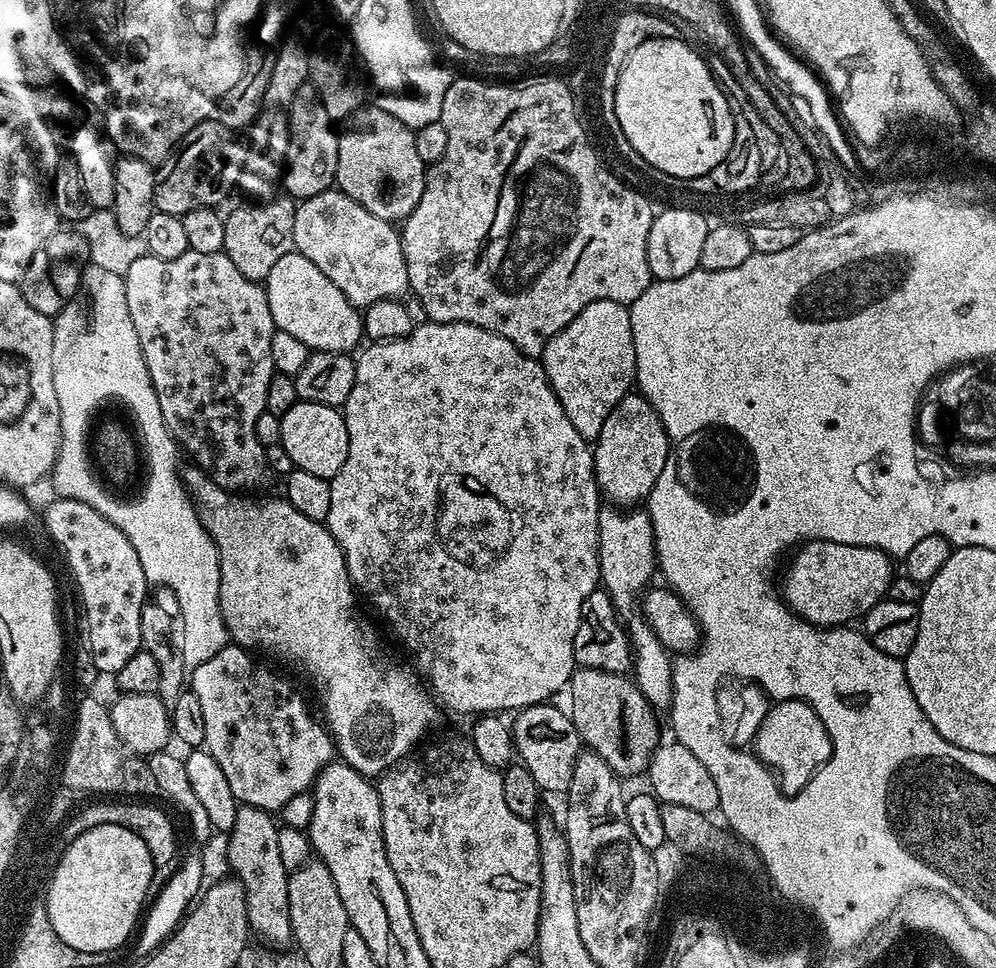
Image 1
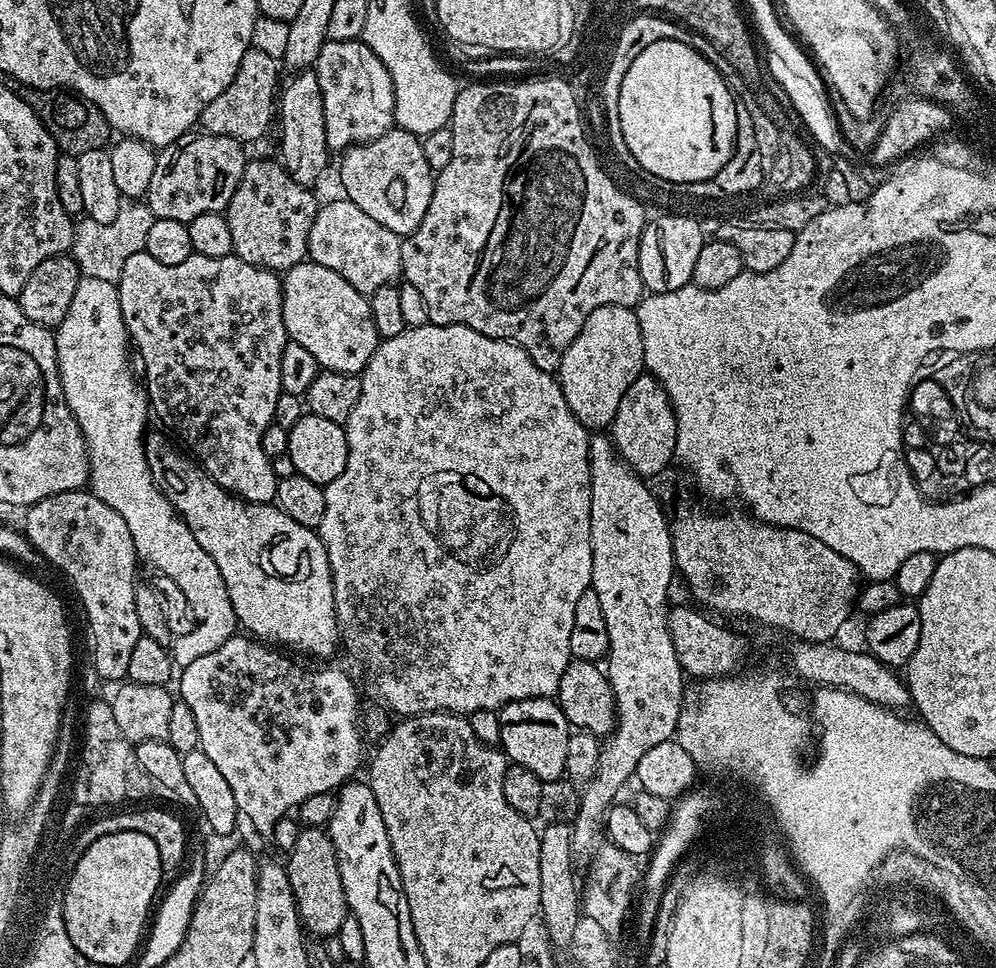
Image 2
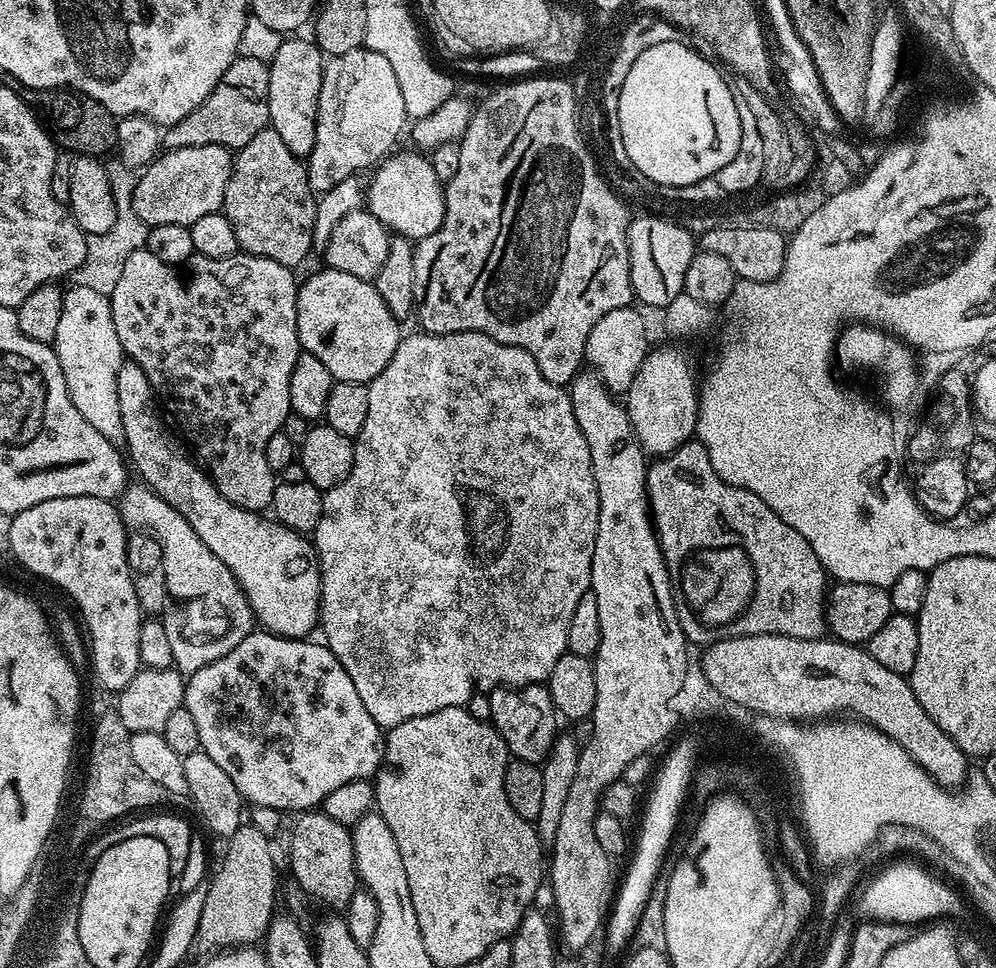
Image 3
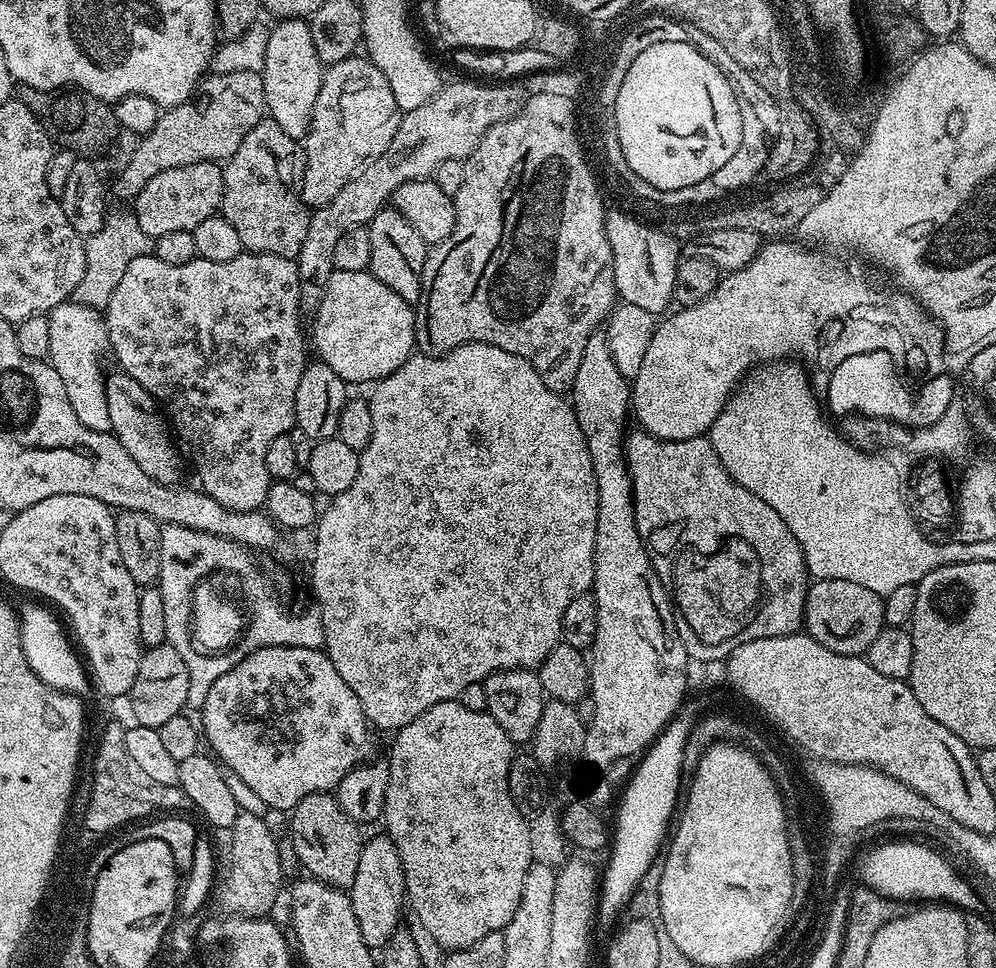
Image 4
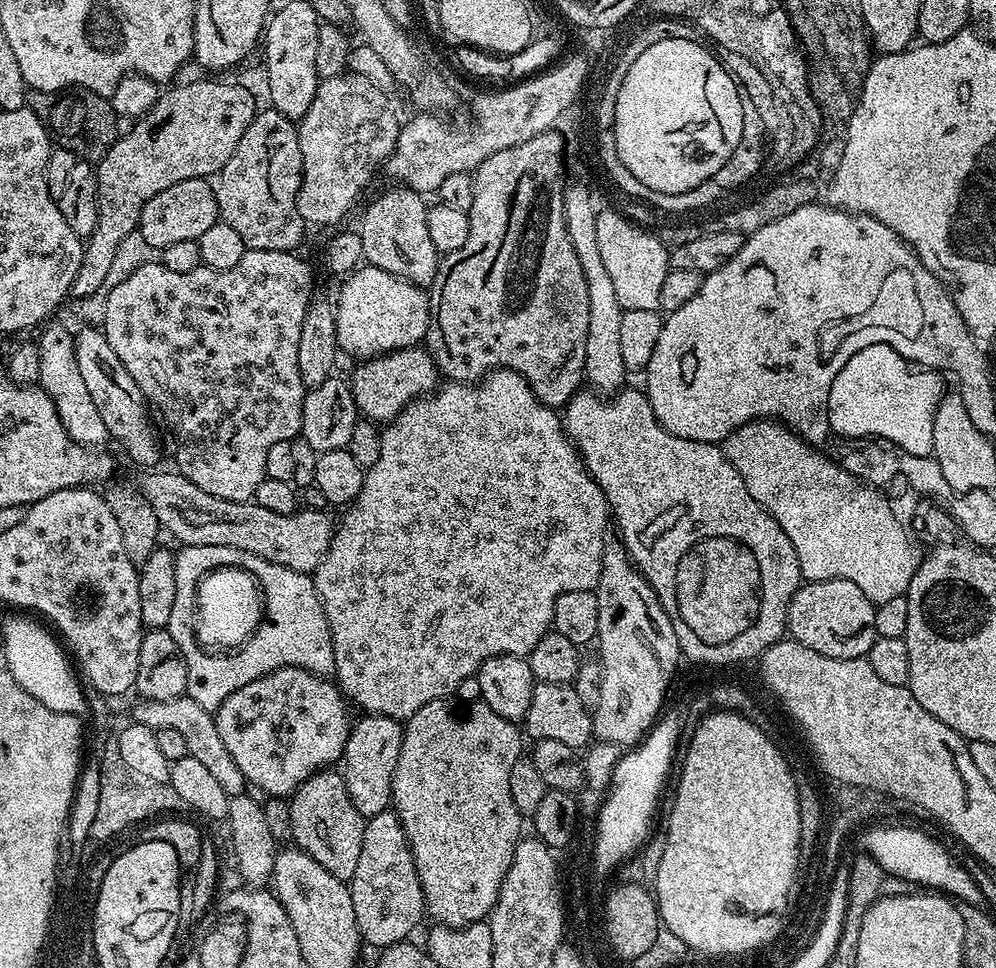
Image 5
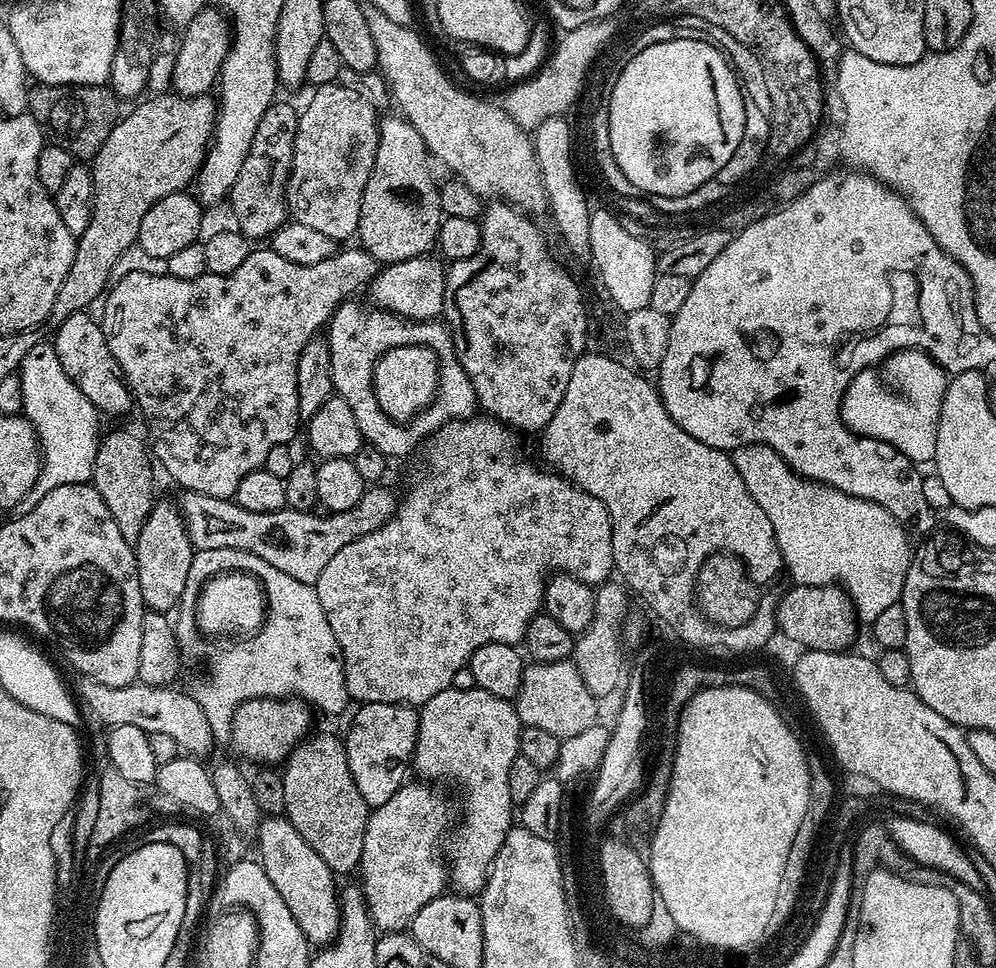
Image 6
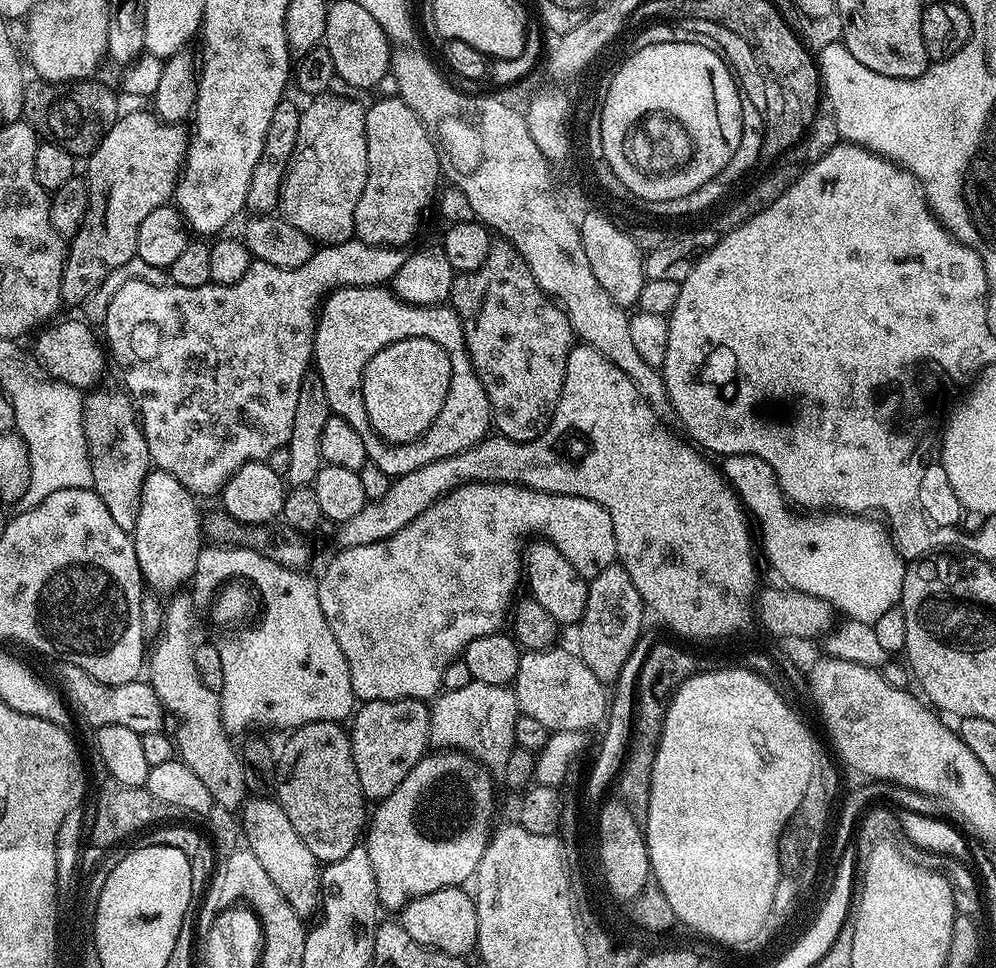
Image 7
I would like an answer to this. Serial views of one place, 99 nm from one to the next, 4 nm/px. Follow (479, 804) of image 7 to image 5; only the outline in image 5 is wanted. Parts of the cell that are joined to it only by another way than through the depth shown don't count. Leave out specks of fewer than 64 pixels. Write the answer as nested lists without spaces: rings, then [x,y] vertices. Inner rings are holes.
[[[389,810],[367,817],[362,834],[362,858],[358,858],[350,887],[360,939],[365,945],[373,944],[376,950],[405,943],[420,919],[425,919],[424,895],[412,861],[412,847],[395,812]]]

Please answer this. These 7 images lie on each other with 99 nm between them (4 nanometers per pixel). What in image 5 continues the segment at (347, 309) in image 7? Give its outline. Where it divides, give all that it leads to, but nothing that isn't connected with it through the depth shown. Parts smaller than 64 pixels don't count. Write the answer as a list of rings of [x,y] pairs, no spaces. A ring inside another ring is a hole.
[[[427,347],[400,348],[383,356],[364,358],[350,375],[357,409],[373,422],[387,422],[396,417],[405,405],[431,393],[438,384],[438,369]]]

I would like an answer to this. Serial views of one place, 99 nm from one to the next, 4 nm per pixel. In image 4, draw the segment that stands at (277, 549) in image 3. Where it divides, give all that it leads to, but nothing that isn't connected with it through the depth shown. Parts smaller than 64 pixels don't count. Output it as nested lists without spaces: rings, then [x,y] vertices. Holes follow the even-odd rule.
[[[119,370],[107,373],[104,393],[106,410],[110,414],[111,433],[118,438],[118,442],[122,442],[122,450],[126,450],[126,454],[138,462],[138,467],[158,483],[179,485],[182,456],[170,435],[169,421],[154,397],[145,388],[138,386],[134,378]]]

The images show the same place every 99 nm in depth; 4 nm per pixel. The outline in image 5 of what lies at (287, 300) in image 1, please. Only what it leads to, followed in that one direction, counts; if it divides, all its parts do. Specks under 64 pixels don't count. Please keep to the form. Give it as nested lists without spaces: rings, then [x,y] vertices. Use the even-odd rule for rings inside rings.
[[[366,266],[357,269],[343,281],[340,288],[340,297],[335,297],[334,307],[336,310],[336,343],[341,353],[349,352],[355,358],[371,358],[374,356],[383,356],[385,352],[396,352],[400,348],[415,348],[427,337],[428,323],[430,322],[430,310],[428,309],[428,292],[419,284],[411,284],[394,274],[386,274],[386,270]]]

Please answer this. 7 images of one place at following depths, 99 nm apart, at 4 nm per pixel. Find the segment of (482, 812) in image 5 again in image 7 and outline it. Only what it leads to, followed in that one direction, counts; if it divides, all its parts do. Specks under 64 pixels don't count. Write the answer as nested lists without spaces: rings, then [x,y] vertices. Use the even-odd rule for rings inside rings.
[[[471,680],[462,690],[441,691],[431,701],[430,740],[433,745],[448,750],[461,750],[475,756],[493,773],[503,773],[506,760],[517,747],[514,738],[514,722],[518,715],[516,694],[508,686],[492,686],[486,682]]]

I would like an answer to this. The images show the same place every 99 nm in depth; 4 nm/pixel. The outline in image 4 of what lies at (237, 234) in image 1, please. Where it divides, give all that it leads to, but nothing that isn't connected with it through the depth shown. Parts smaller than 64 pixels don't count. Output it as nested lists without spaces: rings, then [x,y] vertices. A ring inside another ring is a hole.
[[[265,118],[242,138],[242,146],[234,150],[223,169],[224,193],[219,215],[234,226],[244,249],[295,260],[302,242],[306,242],[306,226],[310,226],[310,209],[302,198],[303,143],[290,138],[278,122]]]

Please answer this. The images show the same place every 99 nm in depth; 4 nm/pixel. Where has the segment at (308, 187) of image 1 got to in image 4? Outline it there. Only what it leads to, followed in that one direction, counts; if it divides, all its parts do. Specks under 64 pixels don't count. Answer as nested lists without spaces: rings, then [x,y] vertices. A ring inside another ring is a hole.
[[[307,19],[281,20],[273,25],[268,34],[265,66],[262,71],[266,112],[271,120],[282,126],[282,130],[286,130],[286,134],[290,134],[290,138],[303,141],[310,130],[314,102],[318,102],[318,90],[322,86],[326,68],[318,58],[318,50],[314,50],[314,38],[310,34]]]

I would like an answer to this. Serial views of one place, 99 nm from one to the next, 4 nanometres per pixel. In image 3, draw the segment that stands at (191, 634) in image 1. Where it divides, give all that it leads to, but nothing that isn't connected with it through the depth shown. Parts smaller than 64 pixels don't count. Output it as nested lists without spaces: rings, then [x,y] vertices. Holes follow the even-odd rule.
[[[76,284],[64,292],[62,319],[54,341],[56,357],[66,378],[72,404],[78,406],[78,414],[110,441],[116,442],[124,435],[122,418],[118,410],[118,370],[126,357],[118,342],[118,330],[114,330],[114,314],[109,297],[98,290],[86,290]],[[136,482],[125,487],[118,500],[120,516],[124,519],[125,525],[132,530],[147,530],[151,535],[160,541],[162,554],[164,555],[164,569],[166,570],[166,586],[169,597],[186,602],[194,602],[196,593],[212,592],[219,600],[217,609],[222,616],[232,616],[232,632],[220,640],[220,644],[204,644],[204,648],[192,648],[192,644],[184,644],[184,640],[176,640],[176,649],[172,652],[172,663],[177,672],[191,674],[202,670],[202,666],[210,666],[222,654],[230,654],[242,638],[246,638],[254,630],[254,617],[252,607],[245,598],[244,591],[238,586],[234,574],[214,554],[210,554],[206,542],[194,534],[194,526],[170,506],[170,502],[162,499],[158,493],[152,491],[147,484]]]

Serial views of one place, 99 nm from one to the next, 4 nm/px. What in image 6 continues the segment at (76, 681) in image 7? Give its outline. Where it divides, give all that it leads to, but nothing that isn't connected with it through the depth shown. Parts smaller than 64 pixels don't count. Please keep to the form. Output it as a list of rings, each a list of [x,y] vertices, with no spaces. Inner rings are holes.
[[[85,679],[84,685],[78,691],[83,707],[88,708],[104,723],[104,726],[133,726],[146,734],[158,733],[169,735],[177,742],[183,753],[204,757],[215,745],[210,722],[203,713],[201,704],[191,693],[176,690],[174,686],[150,687],[148,684],[135,683],[111,688],[95,684],[93,680]]]

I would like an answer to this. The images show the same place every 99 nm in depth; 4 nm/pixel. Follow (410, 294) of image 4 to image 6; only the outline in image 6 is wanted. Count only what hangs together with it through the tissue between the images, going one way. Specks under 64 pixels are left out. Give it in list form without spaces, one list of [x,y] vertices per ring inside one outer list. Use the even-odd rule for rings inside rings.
[[[399,114],[383,117],[380,120],[380,141],[378,142],[378,150],[374,154],[374,166],[370,178],[366,182],[366,190],[362,194],[362,210],[360,211],[360,230],[358,233],[359,247],[368,252],[375,260],[379,260],[381,265],[387,266],[397,264],[398,262],[406,262],[410,258],[418,258],[419,256],[427,256],[433,251],[434,245],[437,243],[440,235],[440,221],[442,213],[440,210],[440,190],[437,181],[432,181],[432,172],[428,169],[430,165],[430,153],[427,146],[422,142],[422,134],[418,134],[418,130],[414,130],[414,126],[410,126],[410,122],[405,120]]]

